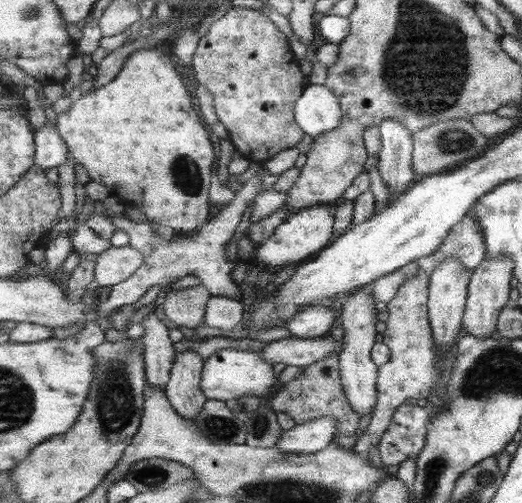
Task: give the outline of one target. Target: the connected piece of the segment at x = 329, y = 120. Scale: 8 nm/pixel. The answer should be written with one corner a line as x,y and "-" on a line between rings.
308,85
296,112
302,129
314,138
336,131
342,121
338,96
326,85

